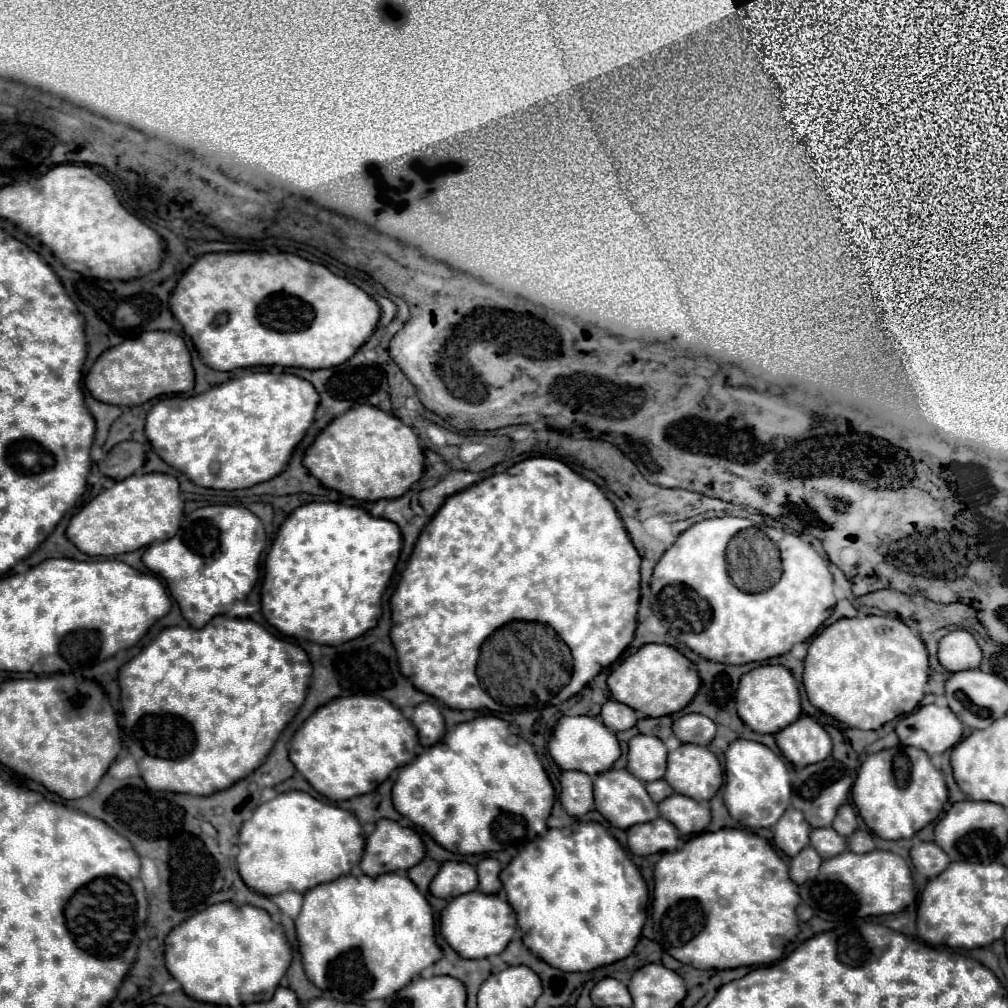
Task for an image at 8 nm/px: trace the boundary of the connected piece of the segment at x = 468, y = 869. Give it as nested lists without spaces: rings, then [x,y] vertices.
[[[445,861],[429,887],[429,891],[435,897],[443,899],[453,899],[455,895],[463,895],[475,889],[477,889],[477,873],[469,863],[463,861]]]

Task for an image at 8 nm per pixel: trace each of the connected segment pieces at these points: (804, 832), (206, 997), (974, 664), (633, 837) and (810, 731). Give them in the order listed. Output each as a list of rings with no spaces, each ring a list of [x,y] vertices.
[[[791,807],[783,813],[779,823],[775,823],[773,841],[783,853],[793,857],[809,845],[809,833],[811,833],[811,825],[805,821],[803,813]]]
[[[215,903],[201,913],[185,919],[177,925],[165,939],[165,965],[167,971],[181,983],[183,991],[201,1001],[213,1005],[237,1007],[245,1003],[269,1001],[285,975],[291,963],[291,947],[285,939],[285,931],[275,923],[267,911],[253,905],[235,905],[235,903]]]
[[[955,629],[939,641],[937,657],[947,671],[965,671],[977,669],[983,653],[969,631]]]
[[[655,819],[651,823],[639,823],[627,829],[627,845],[633,855],[653,855],[661,851],[675,851],[679,843],[679,833],[667,819]]]
[[[801,715],[791,727],[775,735],[777,747],[795,767],[819,763],[831,755],[831,737],[809,715]]]

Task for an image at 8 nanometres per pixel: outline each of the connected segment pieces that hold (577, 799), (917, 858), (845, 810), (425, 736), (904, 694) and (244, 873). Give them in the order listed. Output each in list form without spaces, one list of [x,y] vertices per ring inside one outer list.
[[[563,771],[561,805],[571,817],[583,817],[593,809],[593,779],[581,771]]]
[[[919,843],[911,849],[911,861],[915,869],[925,877],[935,877],[947,869],[951,863],[949,855],[935,843]]]
[[[849,803],[839,807],[837,817],[833,819],[833,829],[843,837],[849,837],[857,829],[857,815]]]
[[[419,703],[411,715],[411,723],[419,733],[419,743],[431,747],[445,735],[445,721],[433,703]]]
[[[863,617],[863,619],[839,619],[825,627],[810,641],[803,685],[811,705],[823,713],[835,717],[847,727],[855,729],[879,729],[887,721],[911,713],[925,695],[929,679],[929,657],[925,643],[897,617]]]
[[[289,791],[277,795],[267,803],[261,803],[253,811],[253,817],[241,825],[237,869],[245,885],[259,895],[271,897],[283,891],[305,893],[321,883],[347,875],[351,867],[361,861],[363,847],[365,847],[363,829],[351,811],[323,803],[305,791]]]

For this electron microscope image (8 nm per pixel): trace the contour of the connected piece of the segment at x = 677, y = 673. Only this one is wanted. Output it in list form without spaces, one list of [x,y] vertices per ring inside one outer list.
[[[649,643],[623,659],[621,665],[611,671],[607,685],[615,701],[629,705],[643,717],[663,717],[681,711],[693,699],[699,689],[699,675],[697,667],[675,647]]]

